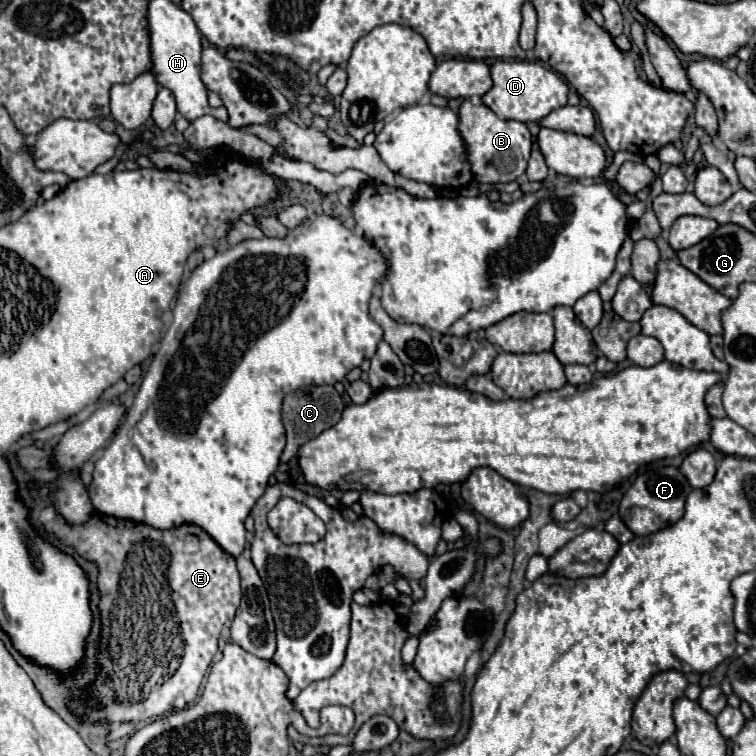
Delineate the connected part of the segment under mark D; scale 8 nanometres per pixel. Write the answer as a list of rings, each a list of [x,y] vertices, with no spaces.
[[[527,60],[496,61],[490,67],[490,75],[494,85],[482,97],[482,101],[502,119],[514,119],[522,123],[542,121],[548,113],[568,103],[566,81],[562,81],[558,73],[554,73],[552,69],[546,69],[542,63]]]

